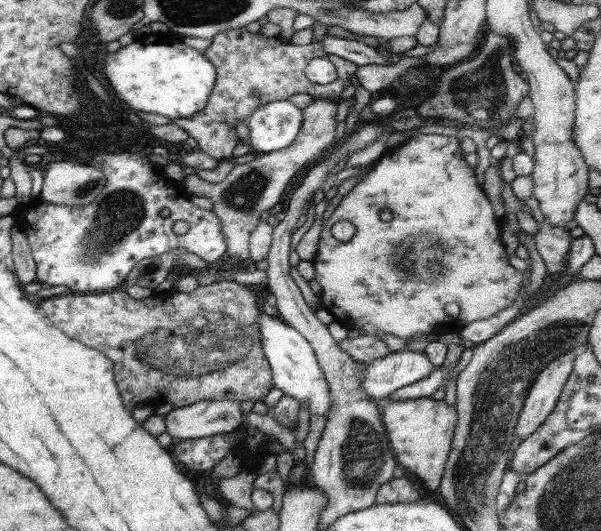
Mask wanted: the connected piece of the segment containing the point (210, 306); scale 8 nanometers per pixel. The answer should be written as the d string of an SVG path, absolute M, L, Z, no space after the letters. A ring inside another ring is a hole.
M213 281L211 285L197 285L197 289L191 293L177 293L169 289L163 293L153 293L145 299L131 299L125 289L93 295L65 293L43 299L41 309L67 337L81 341L83 345L107 355L113 361L115 383L127 409L135 409L139 401L145 405L155 405L157 409L163 405L181 409L199 401L215 399L263 401L269 387L273 387L273 375L269 375L271 367L267 367L267 355L263 353L259 333L261 315L257 297L241 283Z

